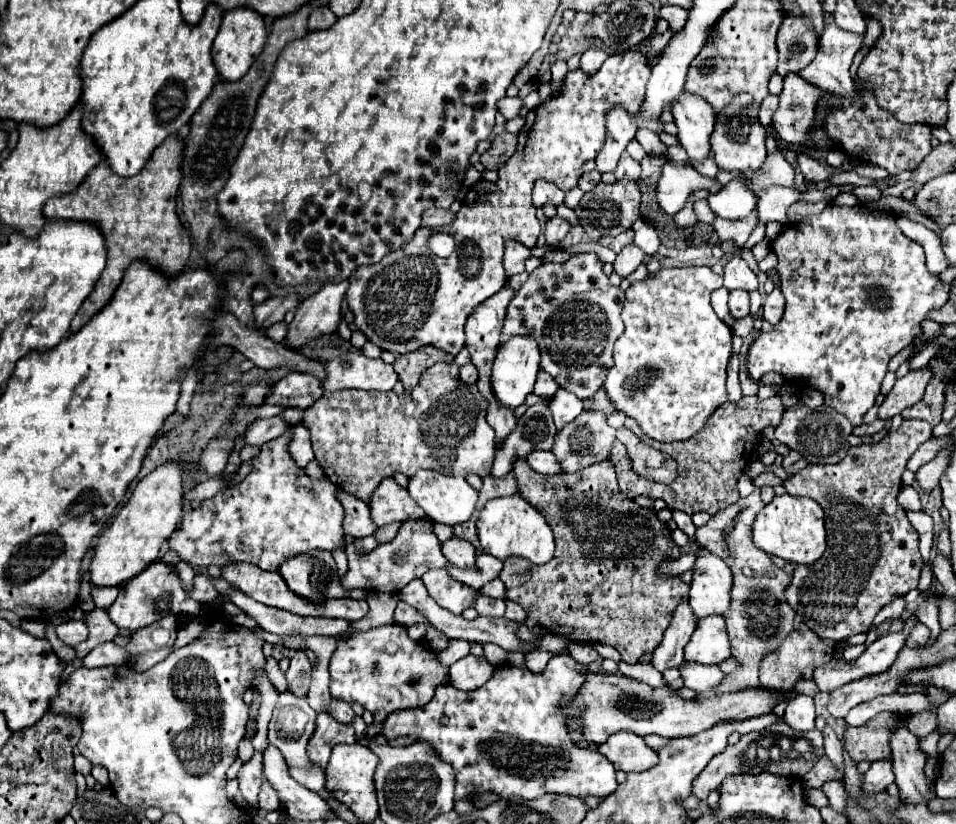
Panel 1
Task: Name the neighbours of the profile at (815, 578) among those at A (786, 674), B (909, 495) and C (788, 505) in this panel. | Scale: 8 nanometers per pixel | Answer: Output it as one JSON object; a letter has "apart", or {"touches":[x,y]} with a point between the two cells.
{"A":{"touches":[816,634]},"B":{"touches":[897,500]},"C":{"touches":[824,525]}}

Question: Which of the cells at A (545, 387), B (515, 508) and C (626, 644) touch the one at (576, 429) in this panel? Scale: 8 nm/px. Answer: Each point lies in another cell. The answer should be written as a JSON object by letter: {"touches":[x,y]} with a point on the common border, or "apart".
{"A":"apart","B":"apart","C":{"touches":[584,467]}}

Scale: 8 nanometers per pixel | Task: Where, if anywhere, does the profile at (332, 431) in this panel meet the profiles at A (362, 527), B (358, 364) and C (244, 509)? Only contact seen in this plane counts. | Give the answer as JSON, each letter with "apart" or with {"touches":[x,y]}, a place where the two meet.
{"A":{"touches":[354,495]},"B":{"touches":[359,389]},"C":{"touches":[332,482]}}

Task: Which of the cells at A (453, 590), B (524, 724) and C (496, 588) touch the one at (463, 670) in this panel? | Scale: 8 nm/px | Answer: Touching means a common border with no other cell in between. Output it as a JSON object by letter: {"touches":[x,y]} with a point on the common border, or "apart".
{"A":"apart","B":{"touches":[471,689]},"C":"apart"}

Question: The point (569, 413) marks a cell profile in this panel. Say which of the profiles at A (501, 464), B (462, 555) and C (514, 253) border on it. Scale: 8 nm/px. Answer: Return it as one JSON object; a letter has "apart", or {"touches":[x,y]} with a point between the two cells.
{"A":{"touches":[549,411]},"B":"apart","C":"apart"}

